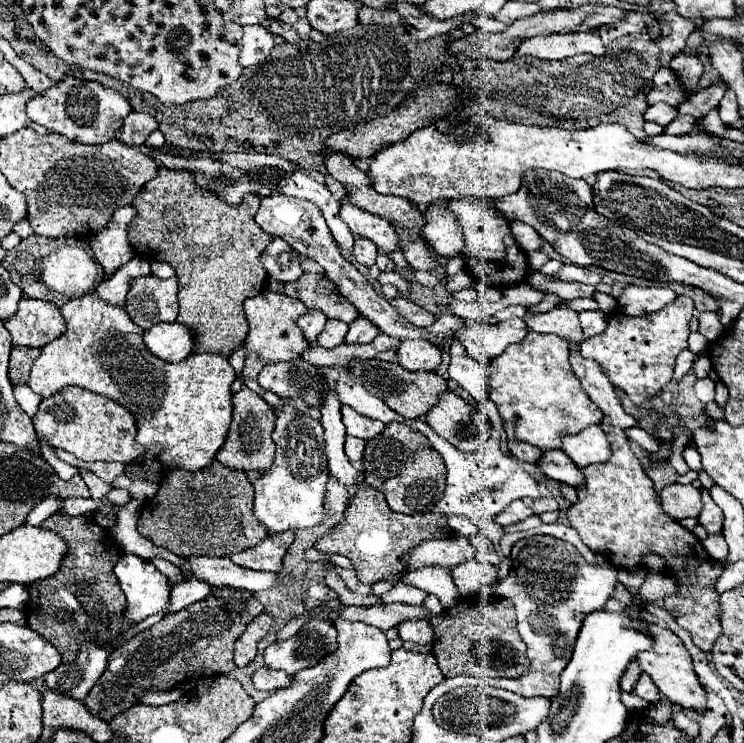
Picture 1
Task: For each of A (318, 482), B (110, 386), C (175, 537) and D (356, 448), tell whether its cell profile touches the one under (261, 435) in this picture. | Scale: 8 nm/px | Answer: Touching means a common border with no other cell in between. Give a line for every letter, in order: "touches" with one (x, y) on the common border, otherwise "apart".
A: touches (274, 443)
B: touches (228, 427)
C: touches (229, 466)
D: apart

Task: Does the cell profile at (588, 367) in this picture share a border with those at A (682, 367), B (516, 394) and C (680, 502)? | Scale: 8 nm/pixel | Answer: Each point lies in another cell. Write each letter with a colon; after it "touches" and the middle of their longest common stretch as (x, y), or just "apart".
A: apart
B: touches (579, 378)
C: touches (664, 511)

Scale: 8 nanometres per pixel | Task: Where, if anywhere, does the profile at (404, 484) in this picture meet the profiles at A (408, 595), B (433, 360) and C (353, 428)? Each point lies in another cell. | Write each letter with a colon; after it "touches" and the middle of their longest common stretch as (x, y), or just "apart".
A: apart
B: apart
C: touches (377, 434)

